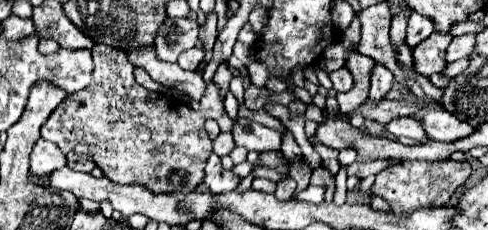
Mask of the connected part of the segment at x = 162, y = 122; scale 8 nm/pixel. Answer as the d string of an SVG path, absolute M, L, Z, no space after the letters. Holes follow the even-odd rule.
M95 44L91 48L91 54L95 66L91 83L77 93L68 94L67 100L63 102L65 108L61 110L59 106L41 126L41 138L65 146L63 152L89 156L101 168L105 178L117 184L143 184L153 192L171 192L173 188L169 186L169 178L171 174L181 172L187 176L183 192L193 192L195 186L203 180L203 168L211 154L211 140L203 128L205 120L209 118L224 124L224 132L231 131L240 118L248 118L269 128L281 130L283 155L290 163L300 160L301 148L292 133L279 119L264 110L251 112L243 103L237 118L231 121L225 111L224 99L219 96L219 90L213 82L207 84L207 92L199 100L199 110L193 110L191 106L181 104L179 98L175 100L175 96L159 96L157 92L149 92L139 86L133 78L135 66L123 56L121 50L115 50L107 44ZM69 112L71 120L75 122L71 128L67 128Z

